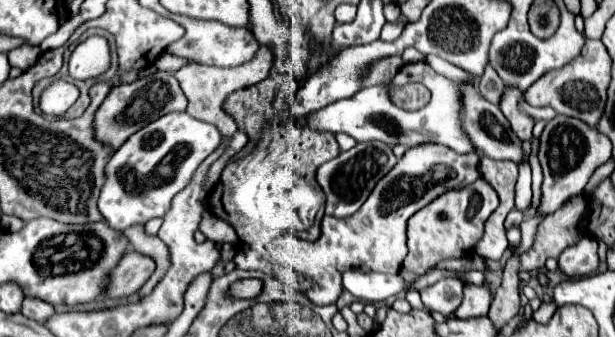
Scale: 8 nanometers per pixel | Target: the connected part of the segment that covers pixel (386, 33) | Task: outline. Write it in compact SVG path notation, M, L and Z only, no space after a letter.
M400 16L398 22L395 23L386 22L386 24L384 24L384 28L382 28L380 40L384 40L384 42L394 42L394 40L396 40L403 32L408 23L406 16Z

